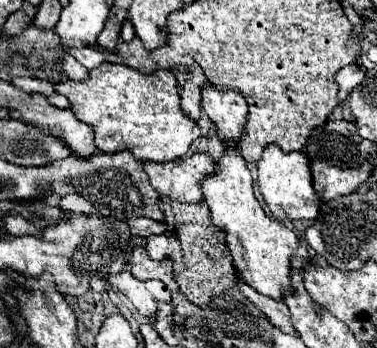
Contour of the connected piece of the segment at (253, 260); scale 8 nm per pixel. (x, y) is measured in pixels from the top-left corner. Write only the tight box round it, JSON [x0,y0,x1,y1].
[199,143,299,299]

